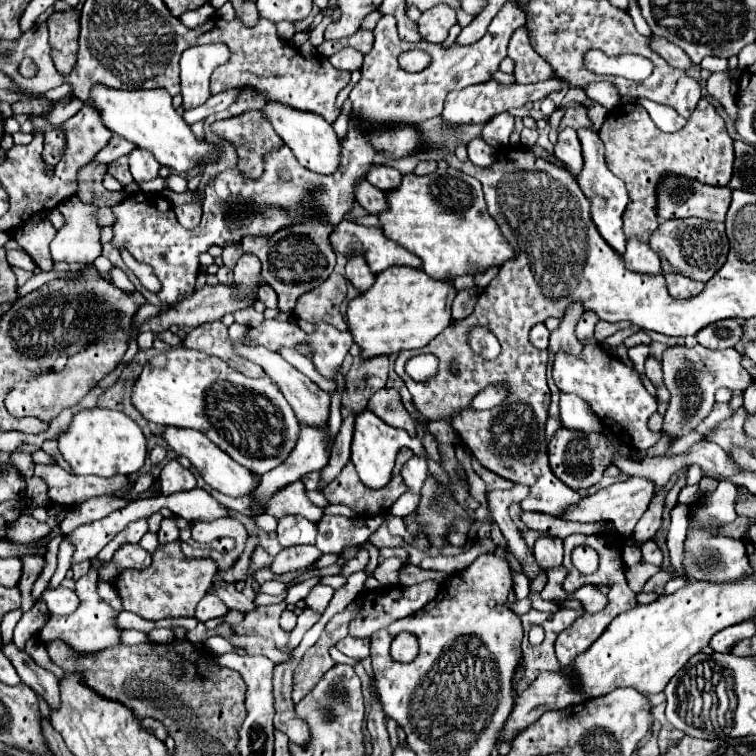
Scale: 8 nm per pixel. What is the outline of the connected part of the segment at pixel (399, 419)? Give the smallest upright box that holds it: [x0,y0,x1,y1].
[368,387,416,433]

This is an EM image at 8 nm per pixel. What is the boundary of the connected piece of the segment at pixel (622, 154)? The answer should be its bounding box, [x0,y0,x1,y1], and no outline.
[600,97,734,243]

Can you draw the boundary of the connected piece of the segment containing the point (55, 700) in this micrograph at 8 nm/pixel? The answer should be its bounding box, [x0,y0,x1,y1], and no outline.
[2,641,60,709]

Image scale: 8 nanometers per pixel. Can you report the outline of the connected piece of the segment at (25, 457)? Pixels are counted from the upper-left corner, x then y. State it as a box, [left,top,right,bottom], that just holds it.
[14,453,34,481]

